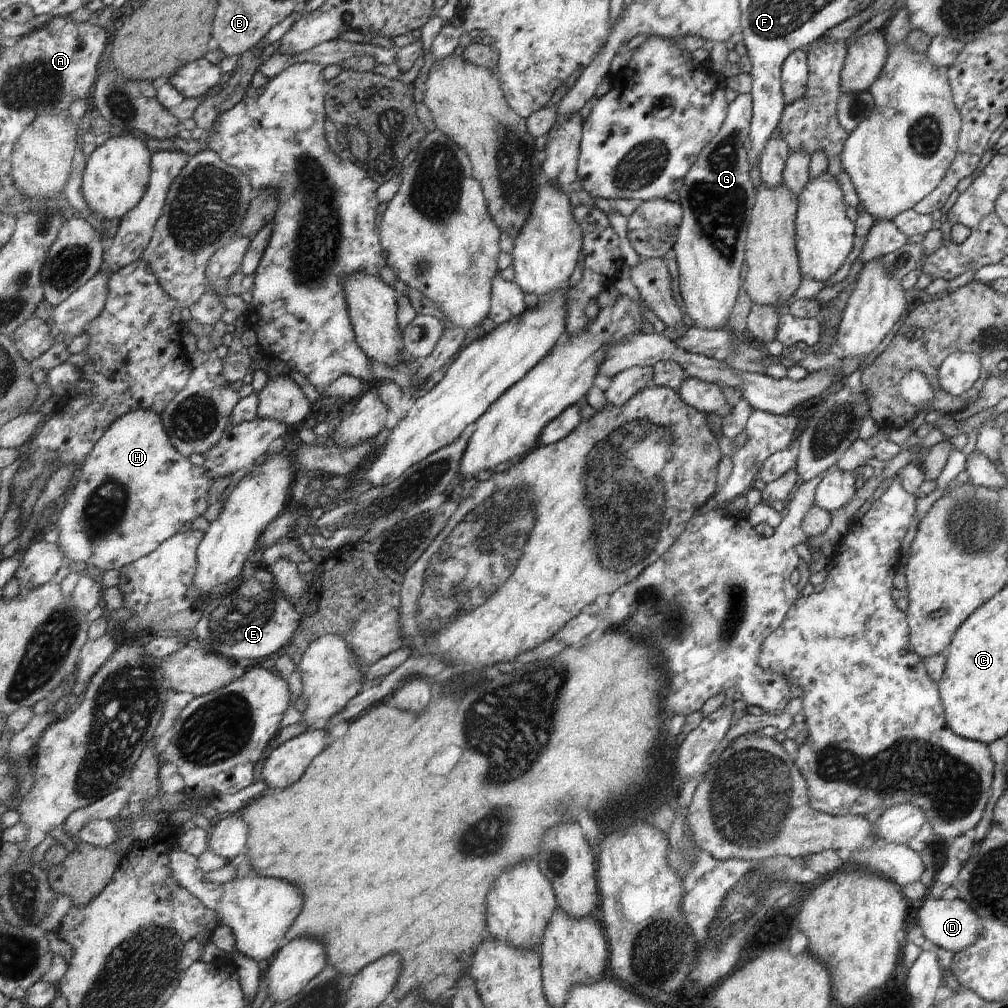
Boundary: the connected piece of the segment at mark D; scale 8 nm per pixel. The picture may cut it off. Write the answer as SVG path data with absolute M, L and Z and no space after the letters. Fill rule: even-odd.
M957 897L952 900L923 898L920 907L915 908L914 916L916 926L920 928L921 934L928 940L929 945L934 948L945 948L951 952L957 952L969 945L980 935L981 921L979 917Z

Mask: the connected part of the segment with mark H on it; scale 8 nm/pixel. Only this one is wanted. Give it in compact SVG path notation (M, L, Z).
M153 409L132 410L121 416L120 419L117 419L116 422L109 427L109 430L105 432L100 442L96 444L96 447L89 453L85 464L80 468L80 474L77 479L78 482L74 487L73 493L67 496L64 504L62 504L62 508L57 512L54 526L59 530L58 547L66 554L68 560L80 560L86 564L95 566L95 568L102 568L104 571L119 571L128 564L157 550L168 538L179 534L185 524L197 522L198 518L203 517L203 514L205 514L207 508L209 508L210 501L207 500L207 494L209 494L209 486L213 481L205 467L194 466L184 453L177 450L176 445L174 445L169 438L167 429L164 427L162 415L156 413Z

